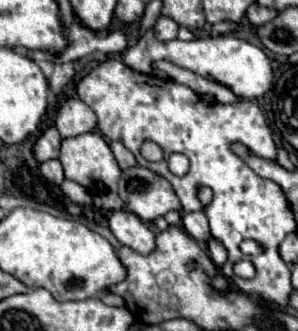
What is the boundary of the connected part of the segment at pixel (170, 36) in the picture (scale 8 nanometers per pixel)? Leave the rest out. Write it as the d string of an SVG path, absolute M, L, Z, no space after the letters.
M159 16L159 20L155 22L153 26L155 30L155 36L161 40L161 42L169 42L169 40L175 40L177 38L177 30L179 30L179 24L167 16Z

